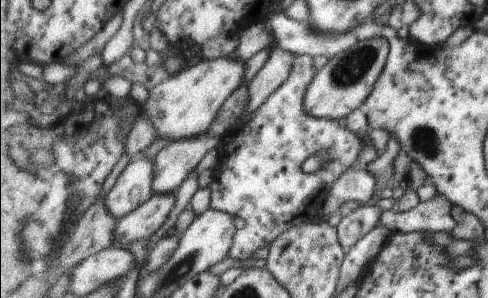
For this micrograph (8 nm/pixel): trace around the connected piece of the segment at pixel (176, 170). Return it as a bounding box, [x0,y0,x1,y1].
[154,134,221,193]

